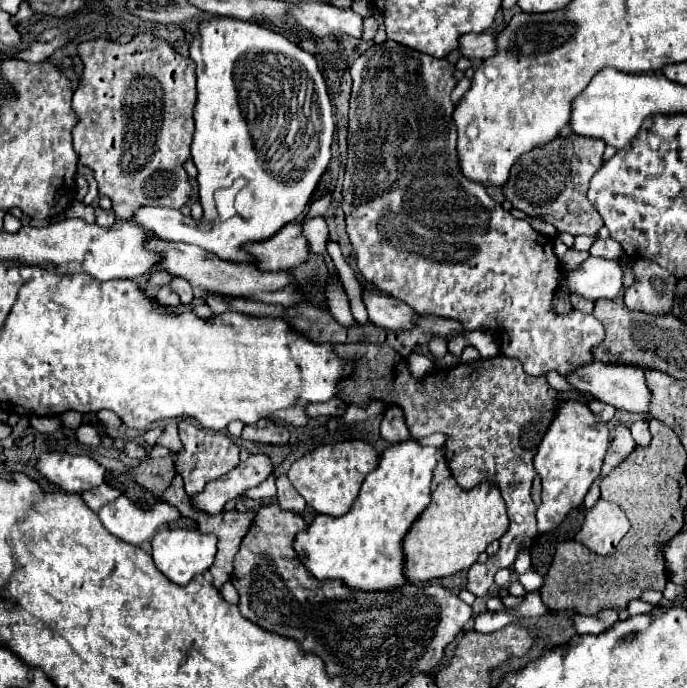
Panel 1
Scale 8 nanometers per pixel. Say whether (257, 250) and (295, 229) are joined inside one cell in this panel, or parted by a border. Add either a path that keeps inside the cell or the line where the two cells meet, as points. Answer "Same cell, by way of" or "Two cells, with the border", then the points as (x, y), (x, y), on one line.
Same cell, by way of (276, 244)

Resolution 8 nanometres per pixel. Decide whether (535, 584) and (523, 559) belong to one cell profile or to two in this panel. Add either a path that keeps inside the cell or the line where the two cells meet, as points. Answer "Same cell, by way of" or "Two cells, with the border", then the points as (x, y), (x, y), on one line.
Two cells, with the border (516, 576), (523, 575), (525, 574), (525, 572), (528, 572), (530, 569), (532, 569)

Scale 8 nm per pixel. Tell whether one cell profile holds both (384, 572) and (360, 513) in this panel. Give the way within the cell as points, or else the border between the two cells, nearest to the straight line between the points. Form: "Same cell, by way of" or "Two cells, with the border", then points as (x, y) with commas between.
Same cell, by way of (373, 572), (360, 559), (358, 533)

